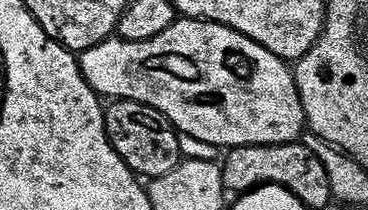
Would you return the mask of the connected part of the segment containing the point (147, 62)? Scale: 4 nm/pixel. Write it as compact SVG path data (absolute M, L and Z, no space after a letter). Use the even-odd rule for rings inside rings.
M181 19L158 37L132 42L126 53L109 53L107 45L91 45L79 57L83 79L94 93L102 99L134 101L155 107L155 111L164 115L178 134L186 138L194 137L205 145L228 151L248 145L288 145L296 142L301 129L303 133L306 128L305 112L290 66L270 49L256 45L249 37L225 25ZM241 61L249 61L249 85L237 70Z

